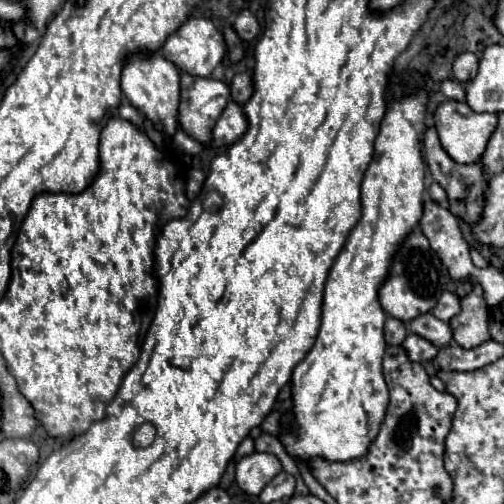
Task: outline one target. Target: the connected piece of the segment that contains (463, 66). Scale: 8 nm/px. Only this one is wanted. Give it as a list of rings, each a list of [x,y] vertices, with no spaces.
[[[461,53],[455,59],[455,63],[453,63],[453,75],[455,75],[455,79],[465,85],[467,81],[471,81],[475,77],[477,65],[479,65],[479,61],[477,61],[477,57],[473,53]]]

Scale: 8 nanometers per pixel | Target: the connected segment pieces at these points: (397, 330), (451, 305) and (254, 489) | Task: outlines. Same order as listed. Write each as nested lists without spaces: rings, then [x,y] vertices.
[[[387,317],[385,321],[385,341],[387,345],[401,345],[407,337],[407,327],[399,319]]]
[[[445,291],[445,293],[441,295],[437,307],[433,309],[433,315],[439,317],[441,321],[449,321],[449,319],[453,319],[459,311],[461,311],[461,307],[459,307],[459,297],[453,295],[453,293],[449,293],[449,291]]]
[[[251,453],[237,463],[237,485],[251,495],[259,495],[261,489],[281,471],[281,463],[271,453]]]

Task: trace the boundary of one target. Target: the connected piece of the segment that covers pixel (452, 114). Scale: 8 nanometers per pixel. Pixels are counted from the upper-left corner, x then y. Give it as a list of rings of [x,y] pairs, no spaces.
[[[457,101],[441,103],[435,109],[433,119],[435,119],[435,129],[439,133],[443,149],[457,163],[477,163],[483,157],[485,147],[489,143],[489,137],[497,127],[497,115],[495,113],[477,113],[471,107],[467,107],[465,103],[457,103]]]

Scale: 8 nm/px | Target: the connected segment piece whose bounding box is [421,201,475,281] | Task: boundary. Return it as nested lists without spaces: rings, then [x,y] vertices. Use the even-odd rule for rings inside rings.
[[[425,201],[421,231],[455,281],[469,277],[475,265],[471,263],[469,245],[463,239],[459,223],[449,209],[443,209],[433,201]]]

